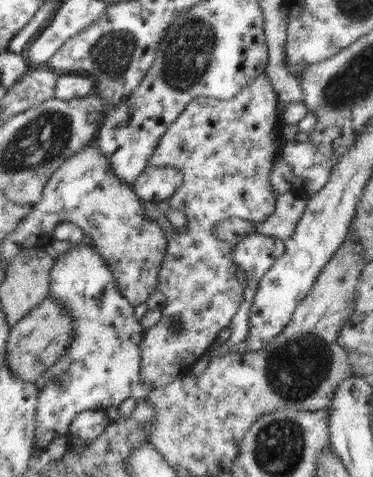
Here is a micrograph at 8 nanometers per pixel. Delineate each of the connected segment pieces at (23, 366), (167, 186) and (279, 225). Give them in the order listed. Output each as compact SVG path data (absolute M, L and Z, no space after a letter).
M48 294L38 306L11 327L6 345L7 366L16 378L35 382L66 354L67 346L73 338L73 318L63 308L63 304Z
M148 165L135 180L133 190L142 201L157 204L172 196L182 183L183 176L177 168Z
M292 190L276 199L275 211L262 222L255 223L255 232L285 241L295 231L297 222L306 209L307 200L299 195L296 198L296 193Z

